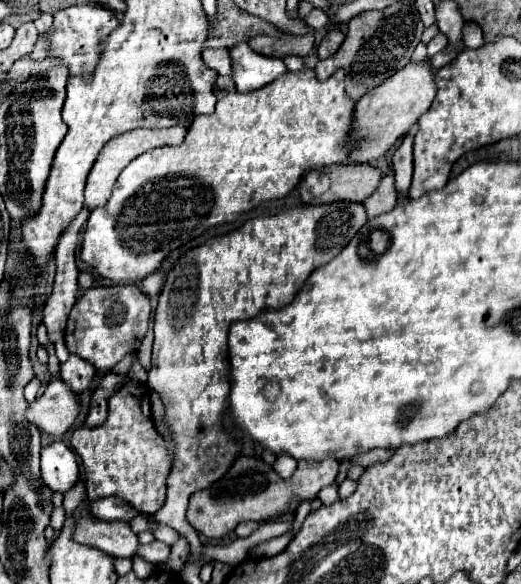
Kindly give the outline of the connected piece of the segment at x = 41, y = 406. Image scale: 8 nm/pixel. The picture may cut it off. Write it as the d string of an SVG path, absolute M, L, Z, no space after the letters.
M48 345L48 355L52 381L48 383L44 395L30 403L26 417L38 429L60 437L76 421L80 413L80 399L72 389L66 389L66 383L60 379L60 361L56 359L53 345Z

